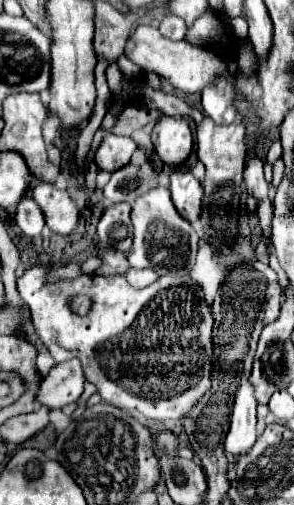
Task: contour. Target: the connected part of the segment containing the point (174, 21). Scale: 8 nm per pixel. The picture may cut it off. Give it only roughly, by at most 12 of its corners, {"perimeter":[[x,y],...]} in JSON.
{"perimeter":[[165,16],[159,30],[165,38],[185,38],[187,26],[179,16]]}

